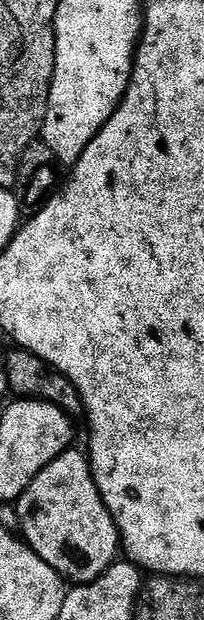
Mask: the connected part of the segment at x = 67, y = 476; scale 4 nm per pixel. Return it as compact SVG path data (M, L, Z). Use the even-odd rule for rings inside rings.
M67 450L61 452L52 462L48 462L48 466L44 466L44 470L40 470L40 474L36 474L36 478L32 478L32 482L28 486L28 490L24 490L24 494L16 501L16 511L18 514L18 523L20 525L21 539L29 544L31 550L36 554L40 554L40 558L44 558L44 562L48 562L48 566L52 566L52 570L56 570L62 575L63 580L79 584L93 584L96 578L100 578L110 569L111 564L115 563L116 557L120 552L120 537L118 535L118 527L114 525L112 514L108 510L108 506L104 502L104 498L100 494L100 490L94 481L94 471L90 469L90 461L87 453L74 452L75 450Z

